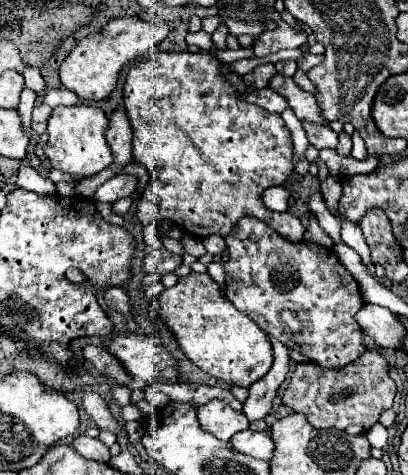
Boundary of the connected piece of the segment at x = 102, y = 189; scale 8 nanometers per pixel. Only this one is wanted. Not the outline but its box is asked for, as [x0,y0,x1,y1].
[96,173,138,203]

